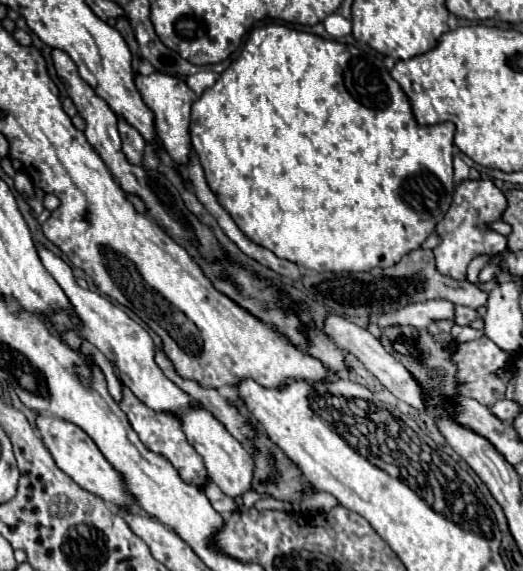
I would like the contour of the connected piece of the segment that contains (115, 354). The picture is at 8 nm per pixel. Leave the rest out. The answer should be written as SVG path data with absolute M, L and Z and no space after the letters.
M35 243L37 253L41 257L43 267L51 273L51 277L59 283L63 293L67 295L73 313L81 319L81 339L87 339L93 343L117 369L119 379L123 385L127 385L147 407L155 411L175 411L183 423L183 431L187 441L197 449L197 453L205 459L205 467L209 473L209 479L229 497L243 497L247 491L253 489L253 455L237 441L225 427L201 405L197 405L185 391L181 391L173 381L169 381L163 371L153 361L153 339L147 335L147 331L135 323L125 311L121 311L117 305L113 305L107 297L81 289L75 281L75 275L71 267L53 251L49 251L45 245Z

